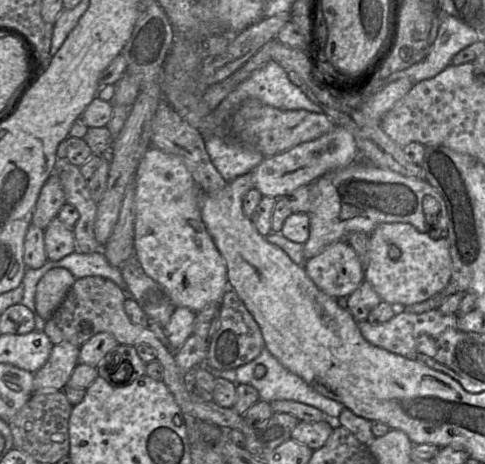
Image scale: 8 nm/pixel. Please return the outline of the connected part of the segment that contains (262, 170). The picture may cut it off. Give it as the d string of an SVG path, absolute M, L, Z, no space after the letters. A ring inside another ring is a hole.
M335 126L319 138L301 143L265 159L252 171L253 187L263 196L282 198L297 188L309 185L324 174L356 162L360 157L354 136L345 128Z

